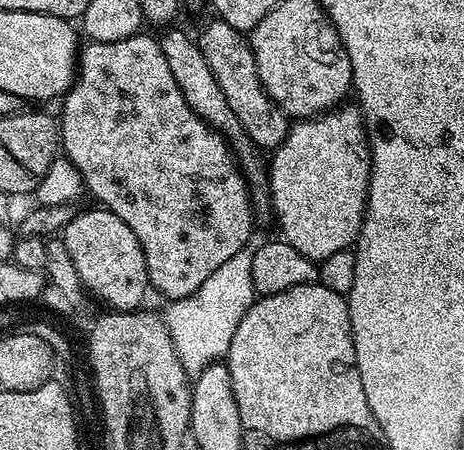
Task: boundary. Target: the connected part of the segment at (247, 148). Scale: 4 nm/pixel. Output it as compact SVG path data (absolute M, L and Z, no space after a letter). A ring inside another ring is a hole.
M173 25L164 32L165 36L160 36L159 42L163 49L163 57L167 57L167 65L171 68L171 73L175 73L175 81L179 84L179 89L183 89L183 97L187 101L187 105L191 105L191 109L199 118L205 120L210 127L216 127L233 148L233 154L250 186L254 204L268 204L270 202L268 190L265 186L267 183L267 163L261 160L258 148L253 146L253 142L245 135L243 125L239 125L239 117L235 117L235 113L231 113L231 105L227 105L227 97L223 97L223 89L219 89L219 81L215 81L215 73L211 73L211 65L207 65L207 57L203 57L203 53L199 49L196 38L192 34L188 35L185 31L180 31L180 26Z

